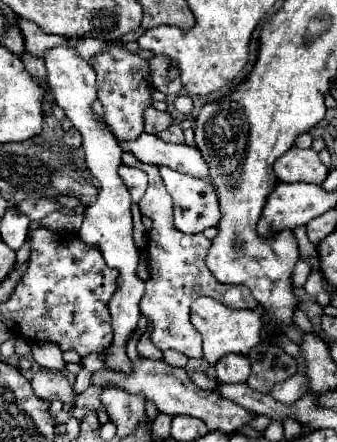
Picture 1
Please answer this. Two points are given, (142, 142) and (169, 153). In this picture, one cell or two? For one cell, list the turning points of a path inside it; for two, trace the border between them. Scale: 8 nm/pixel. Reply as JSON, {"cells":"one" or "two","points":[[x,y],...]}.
{"cells":"one","points":[[156,147]]}

